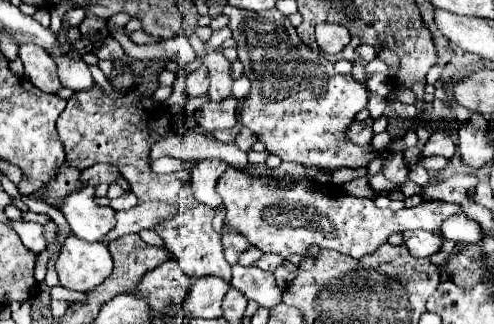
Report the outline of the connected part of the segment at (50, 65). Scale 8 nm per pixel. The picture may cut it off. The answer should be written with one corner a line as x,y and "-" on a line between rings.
25,44
19,48
19,58
25,66
25,78
29,78
33,86
49,94
57,94
63,88
61,80
57,78
57,64
43,48

